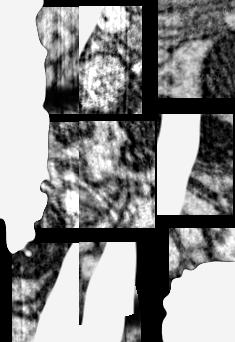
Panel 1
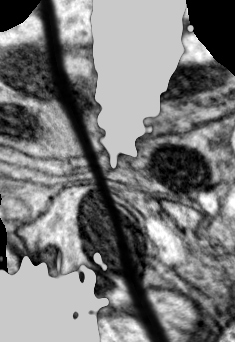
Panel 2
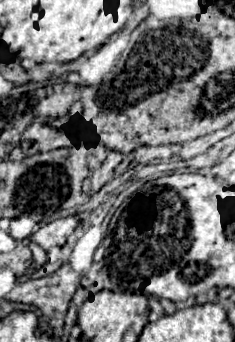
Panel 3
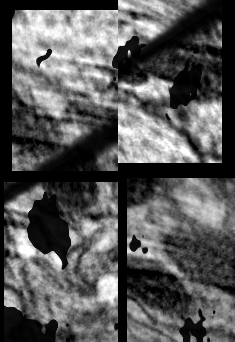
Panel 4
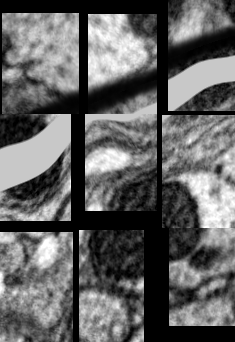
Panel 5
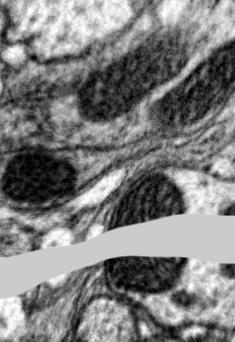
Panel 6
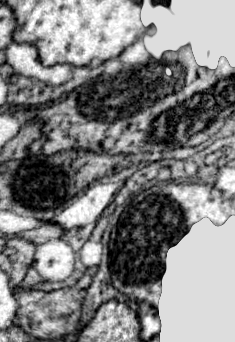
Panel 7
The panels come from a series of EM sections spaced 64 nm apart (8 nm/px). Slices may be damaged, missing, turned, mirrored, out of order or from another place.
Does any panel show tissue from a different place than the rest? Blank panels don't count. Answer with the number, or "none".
none

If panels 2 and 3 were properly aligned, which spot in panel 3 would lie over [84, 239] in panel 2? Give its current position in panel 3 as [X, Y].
[190, 228]

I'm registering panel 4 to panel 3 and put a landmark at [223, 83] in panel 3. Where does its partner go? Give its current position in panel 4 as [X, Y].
[150, 271]

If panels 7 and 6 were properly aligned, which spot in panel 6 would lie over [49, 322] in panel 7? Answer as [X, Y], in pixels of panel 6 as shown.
[56, 332]

